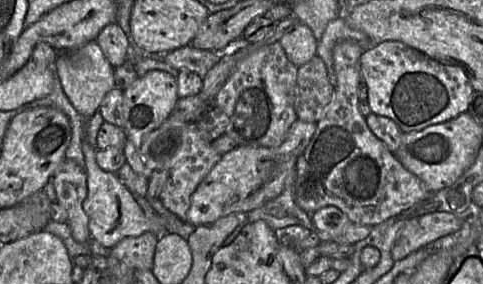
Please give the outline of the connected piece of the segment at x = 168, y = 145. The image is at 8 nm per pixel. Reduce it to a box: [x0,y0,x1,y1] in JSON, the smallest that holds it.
[123,114,222,221]

